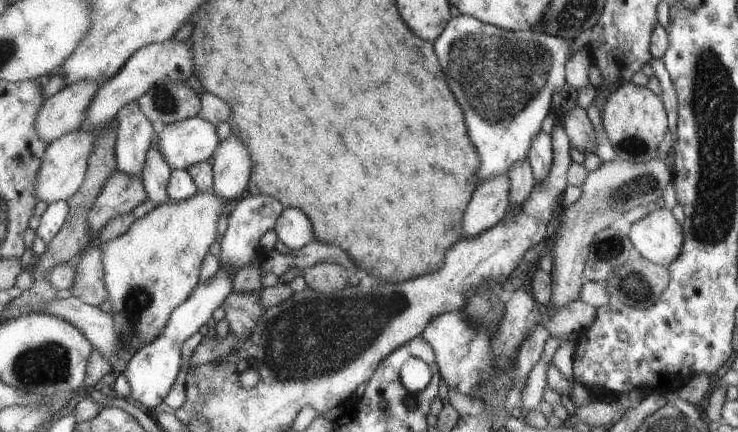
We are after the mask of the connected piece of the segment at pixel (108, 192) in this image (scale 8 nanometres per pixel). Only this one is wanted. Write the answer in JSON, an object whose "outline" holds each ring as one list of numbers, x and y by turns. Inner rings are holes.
{"outline":[[116,171,106,182,97,201,94,202,93,209,90,210,89,217,86,218,88,235,100,232,112,218,130,214,147,198,145,184,141,178]]}

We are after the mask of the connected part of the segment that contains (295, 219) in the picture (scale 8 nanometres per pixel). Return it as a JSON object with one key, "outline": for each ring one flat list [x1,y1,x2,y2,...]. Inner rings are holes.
{"outline":[[286,207,274,227,279,241,290,250,300,250,316,240,313,222,304,211]]}

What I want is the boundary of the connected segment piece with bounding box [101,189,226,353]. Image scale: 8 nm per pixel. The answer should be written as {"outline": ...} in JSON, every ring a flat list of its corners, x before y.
{"outline":[[213,189,196,192,188,200,160,204,146,216,135,220,126,234,101,245,105,286,108,288,108,300,112,306,114,328,120,334,122,350,137,353,140,348,156,340,169,324,173,311,192,296,192,290,198,284,202,260,209,253,211,244,216,240,216,234,218,234,216,228,219,228,218,218,224,210,224,204,226,202,218,194,214,194]]}

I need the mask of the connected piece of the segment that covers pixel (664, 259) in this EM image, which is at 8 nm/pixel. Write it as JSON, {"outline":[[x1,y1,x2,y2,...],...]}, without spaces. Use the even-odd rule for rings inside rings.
{"outline":[[665,207,634,223,627,238,639,255,664,267,677,261,685,243,684,231]]}

